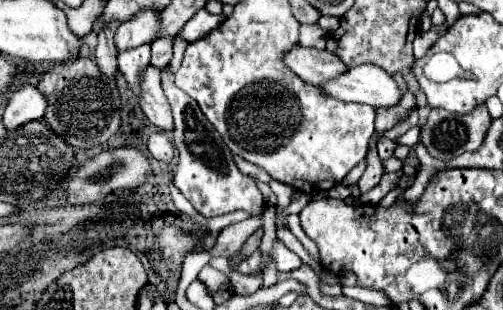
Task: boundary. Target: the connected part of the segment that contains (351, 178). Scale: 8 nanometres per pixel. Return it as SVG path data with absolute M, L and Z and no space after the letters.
M364 160L364 162L360 162L358 166L354 166L354 168L346 174L346 178L344 178L342 186L356 186L356 184L358 184L358 180L360 180L360 176L362 176L362 172L364 172L364 168L366 168L366 160Z

